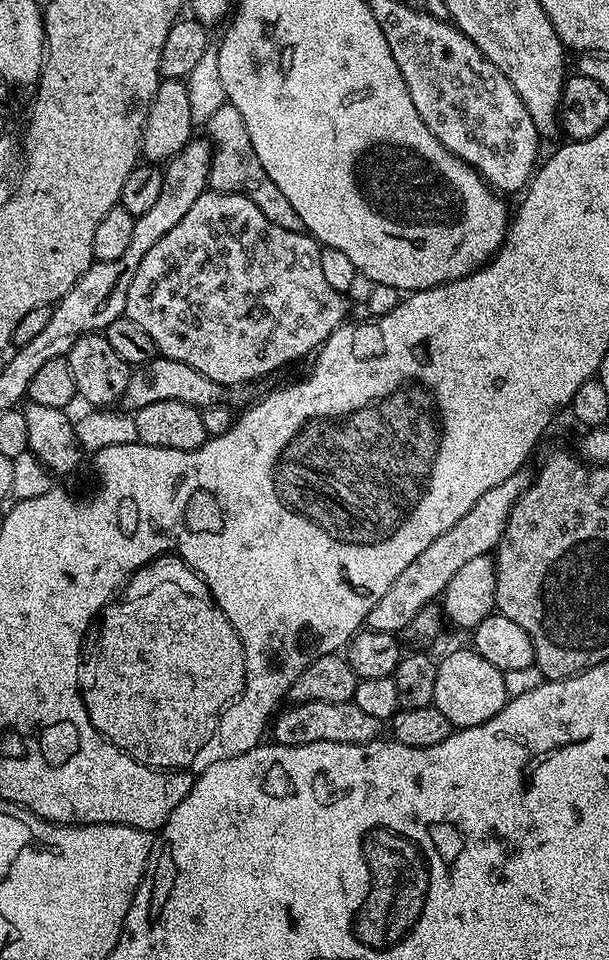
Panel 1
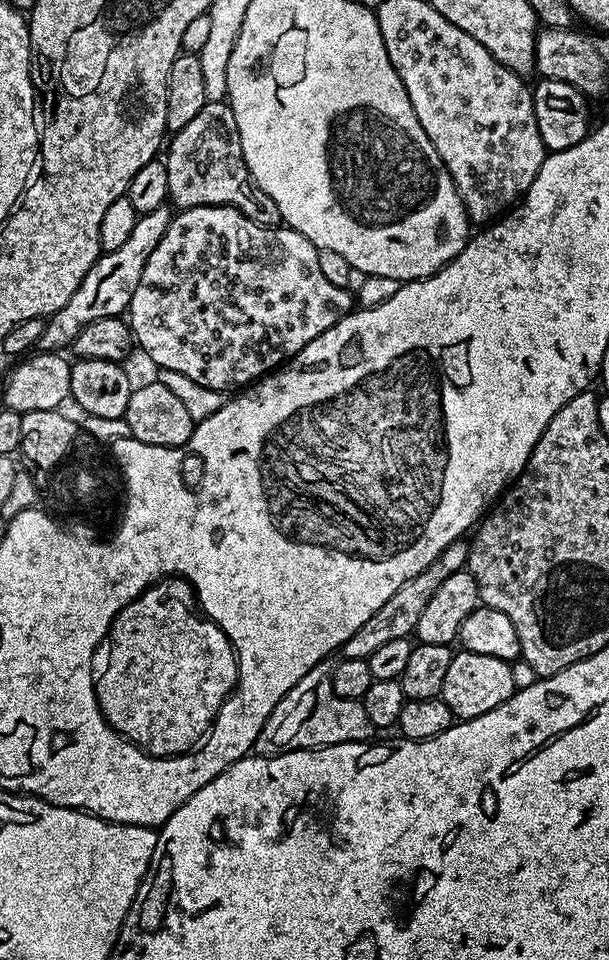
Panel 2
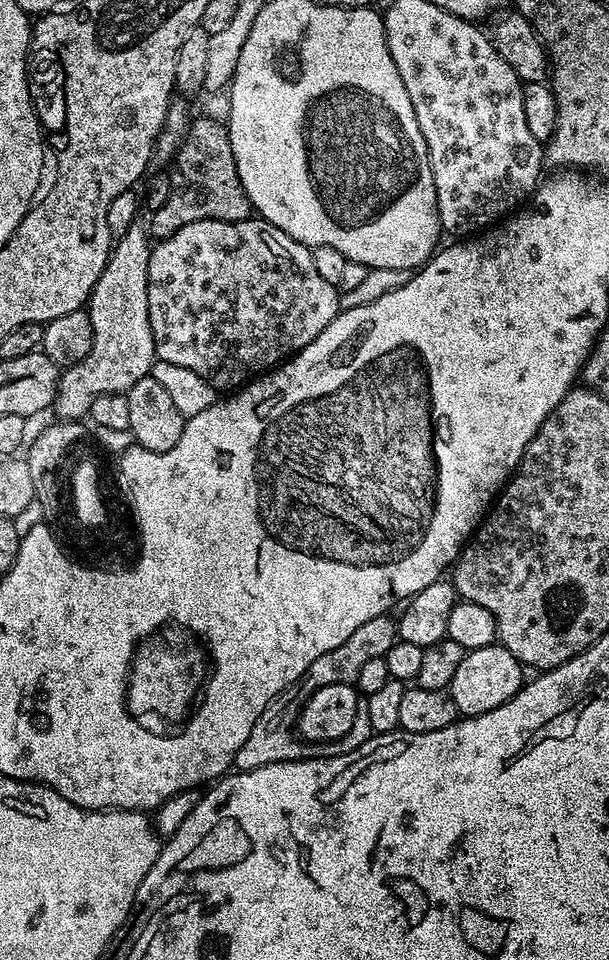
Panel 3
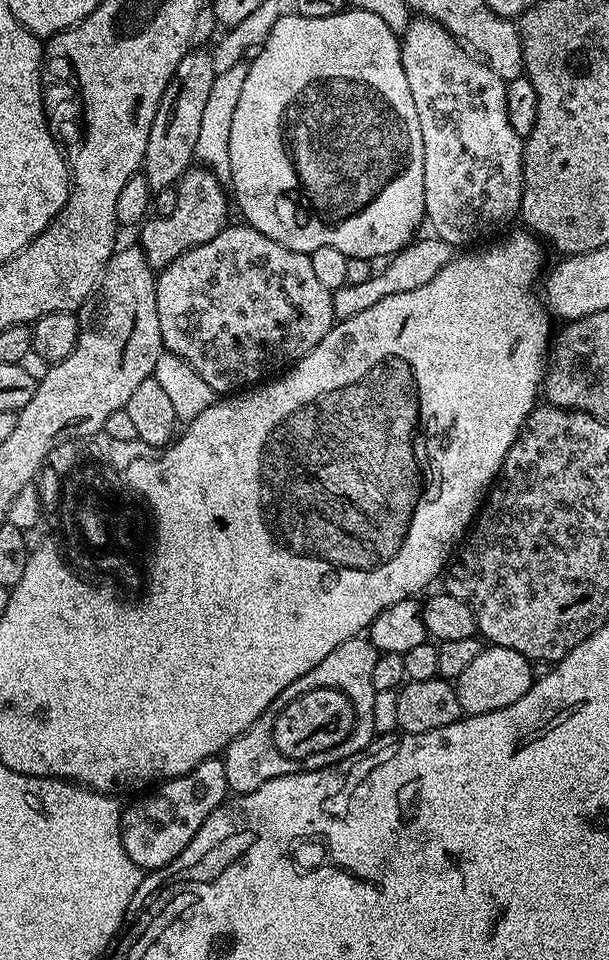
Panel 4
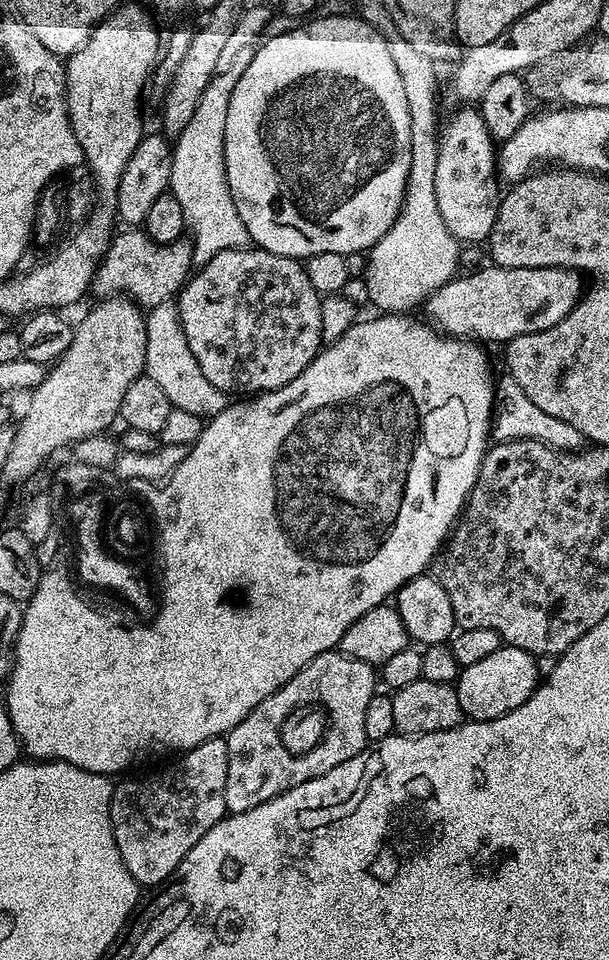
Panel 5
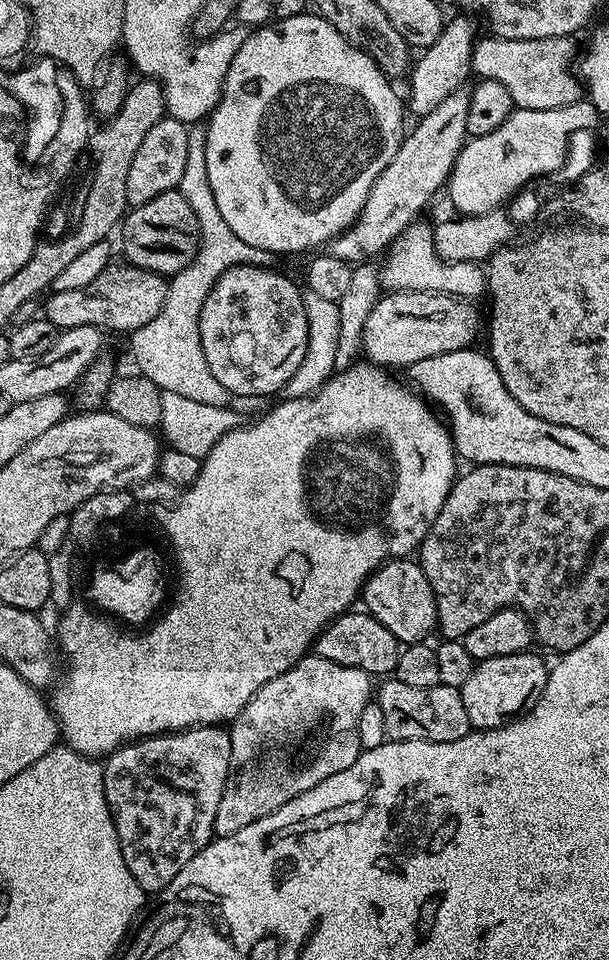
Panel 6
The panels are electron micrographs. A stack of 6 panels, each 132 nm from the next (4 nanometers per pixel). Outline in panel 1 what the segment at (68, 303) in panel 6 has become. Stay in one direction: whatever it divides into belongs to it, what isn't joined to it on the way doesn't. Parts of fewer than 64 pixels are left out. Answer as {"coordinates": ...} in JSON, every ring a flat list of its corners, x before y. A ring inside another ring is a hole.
{"coordinates":[[225,102,210,114,206,122,206,139,212,145,212,161,210,162,210,178,208,187,214,192,233,192,234,194,243,194,274,222,274,226,282,226,282,230,291,232,304,232,304,223,302,218,298,218,294,206,290,206,290,201,274,182,270,182,270,174,262,170,262,162,258,162,258,154,254,154,254,146,246,134,246,122,242,122,242,114,233,104]]}

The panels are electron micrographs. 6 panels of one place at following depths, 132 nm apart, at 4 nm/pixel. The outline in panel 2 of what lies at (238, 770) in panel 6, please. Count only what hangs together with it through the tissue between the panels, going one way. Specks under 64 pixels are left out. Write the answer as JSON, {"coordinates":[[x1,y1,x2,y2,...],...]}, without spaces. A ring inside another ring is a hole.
{"coordinates":[[458,539,450,546,446,546,446,550,442,550,442,554,434,558,434,562,430,562,430,566,422,570,422,574,410,578,406,586,399,588,367,622,362,622,362,626,358,626,358,630,345,642,343,651,348,654,367,654,378,650,378,646,390,642,390,638,411,637,418,626,418,618,422,618,422,610,426,610,430,598,434,598,438,586,442,586,442,582,446,582,450,574,465,571,467,563,468,544,463,539],[327,663,314,666,266,718,262,734,254,742,252,752,258,756,277,756,283,752,299,752,301,748,325,748,342,742,368,742,374,729,366,715,363,700,339,700,332,689,332,668]]}

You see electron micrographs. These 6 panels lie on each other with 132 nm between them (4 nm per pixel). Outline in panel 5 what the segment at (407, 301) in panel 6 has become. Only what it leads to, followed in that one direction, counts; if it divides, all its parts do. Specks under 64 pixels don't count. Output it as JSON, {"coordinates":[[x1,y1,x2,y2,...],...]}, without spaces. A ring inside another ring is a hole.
{"coordinates":[[487,267,480,268,469,276,457,275,441,288,435,289,422,304,427,323,445,336,473,342,489,340,492,344,503,345,522,334,534,334,538,330,550,330,550,326,558,326,558,322,562,322,562,318,566,318,566,314,574,310,586,288,586,284,580,281,583,280,581,273,575,272,573,268]]}

